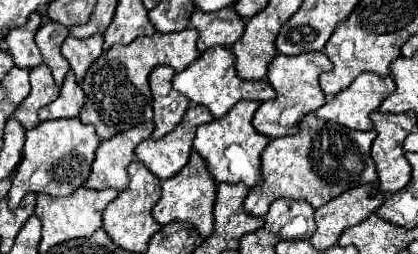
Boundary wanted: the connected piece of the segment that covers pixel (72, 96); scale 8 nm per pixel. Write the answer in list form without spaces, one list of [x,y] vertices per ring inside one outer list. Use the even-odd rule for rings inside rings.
[[[69,71],[65,83],[61,85],[59,97],[39,111],[39,119],[47,121],[47,119],[61,119],[61,117],[77,117],[83,105],[85,105],[85,93],[75,81],[73,71]]]

